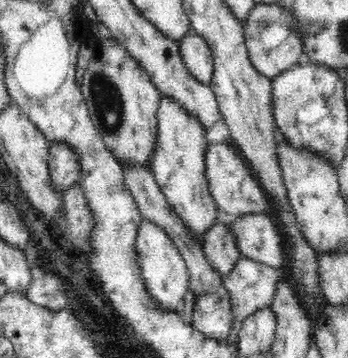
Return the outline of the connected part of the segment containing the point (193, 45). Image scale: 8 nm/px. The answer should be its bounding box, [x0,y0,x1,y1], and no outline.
[180,34,214,85]

